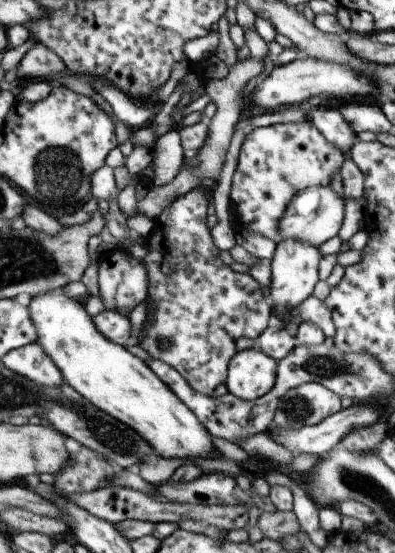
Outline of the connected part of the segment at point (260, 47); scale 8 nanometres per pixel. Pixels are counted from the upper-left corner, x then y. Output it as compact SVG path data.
M245 29L245 39L247 48L251 53L251 57L247 60L238 61L237 64L230 64L230 72L226 78L223 79L210 79L205 86L205 92L212 99L213 103L217 106L217 112L213 118L207 121L208 136L204 146L195 154L191 153L185 155L185 160L182 162L182 168L178 171L175 179L167 185L157 187L152 192L149 192L145 199L138 202L134 216L144 215L148 220L156 222L161 212L168 208L174 201L182 198L191 190L197 189L204 181L218 181L223 166L225 166L226 157L232 142L236 123L239 121L241 112L243 110L243 94L245 87L249 81L258 76L262 72L265 56L267 56L268 47L263 38L259 36L255 29Z

